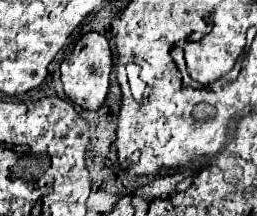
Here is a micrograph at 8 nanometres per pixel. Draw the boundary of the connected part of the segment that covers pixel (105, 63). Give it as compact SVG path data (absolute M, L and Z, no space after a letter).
M88 32L84 34L72 54L62 62L60 70L62 70L62 84L64 84L64 92L68 94L68 98L84 108L84 110L98 110L108 94L108 78L110 78L110 68L112 68L112 52L110 52L110 44L108 40L98 34L98 32Z

